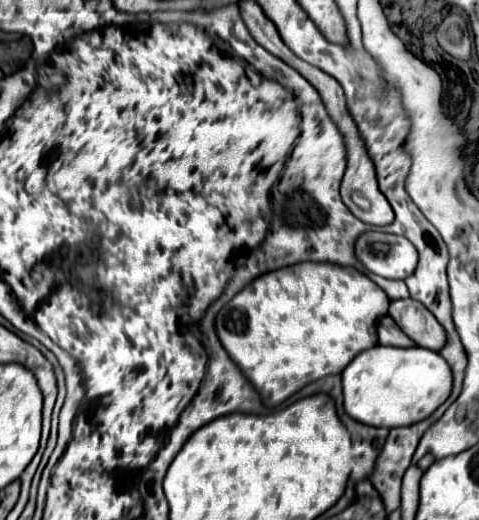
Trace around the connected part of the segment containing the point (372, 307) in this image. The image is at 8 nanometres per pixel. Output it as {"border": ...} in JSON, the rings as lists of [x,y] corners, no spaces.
{"border":[[[298,263],[298,265],[292,265],[292,267],[286,267],[286,269],[278,269],[278,271],[270,271],[270,273],[264,273],[260,275],[258,279],[254,279],[250,285],[246,285],[230,303],[226,303],[218,317],[216,317],[216,331],[218,331],[218,339],[222,343],[222,347],[230,353],[232,361],[242,369],[242,373],[250,379],[250,383],[256,387],[256,391],[260,393],[262,397],[262,403],[266,407],[276,407],[280,403],[284,403],[290,395],[294,395],[296,391],[300,391],[306,383],[310,381],[316,381],[316,379],[322,379],[326,375],[338,375],[342,373],[342,369],[362,351],[378,345],[378,337],[376,337],[376,325],[378,325],[378,319],[382,315],[388,313],[388,305],[390,305],[390,299],[388,295],[370,279],[366,277],[364,273],[360,273],[358,269],[354,267],[338,267],[338,265],[330,265],[330,263]]]}

